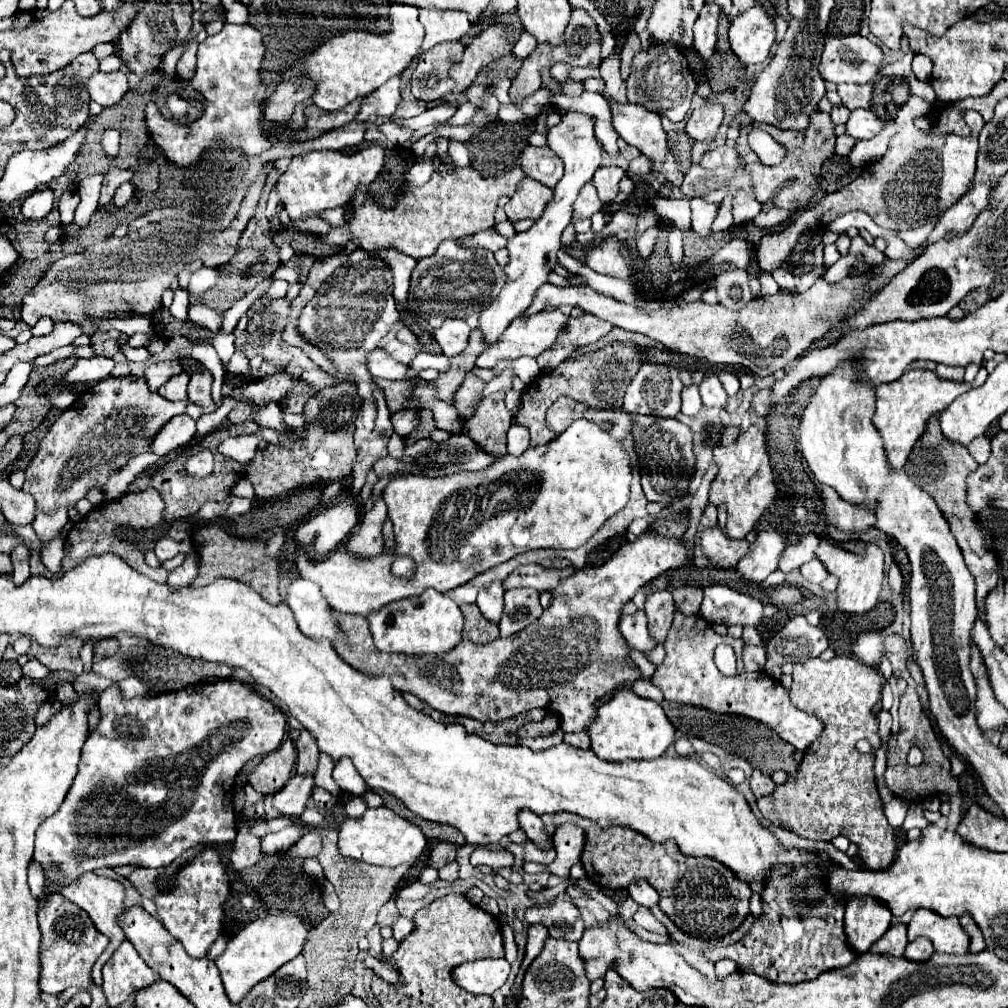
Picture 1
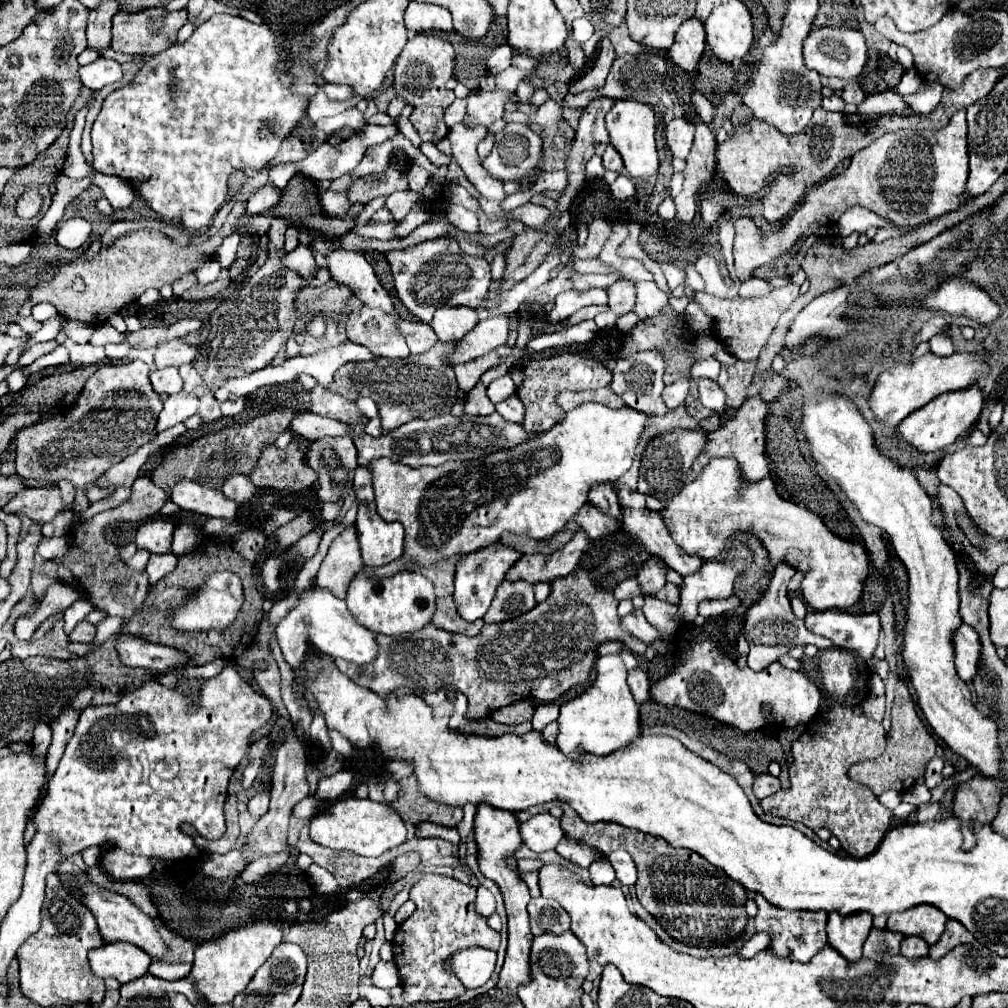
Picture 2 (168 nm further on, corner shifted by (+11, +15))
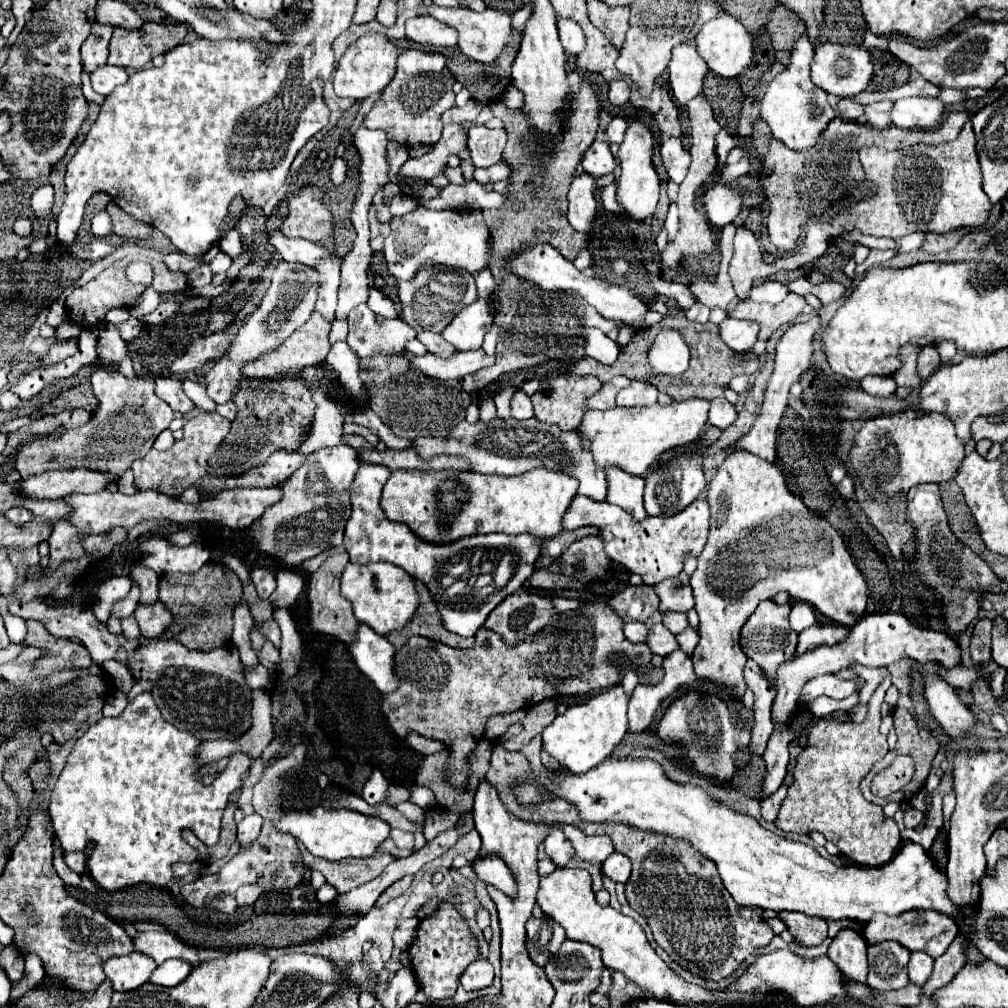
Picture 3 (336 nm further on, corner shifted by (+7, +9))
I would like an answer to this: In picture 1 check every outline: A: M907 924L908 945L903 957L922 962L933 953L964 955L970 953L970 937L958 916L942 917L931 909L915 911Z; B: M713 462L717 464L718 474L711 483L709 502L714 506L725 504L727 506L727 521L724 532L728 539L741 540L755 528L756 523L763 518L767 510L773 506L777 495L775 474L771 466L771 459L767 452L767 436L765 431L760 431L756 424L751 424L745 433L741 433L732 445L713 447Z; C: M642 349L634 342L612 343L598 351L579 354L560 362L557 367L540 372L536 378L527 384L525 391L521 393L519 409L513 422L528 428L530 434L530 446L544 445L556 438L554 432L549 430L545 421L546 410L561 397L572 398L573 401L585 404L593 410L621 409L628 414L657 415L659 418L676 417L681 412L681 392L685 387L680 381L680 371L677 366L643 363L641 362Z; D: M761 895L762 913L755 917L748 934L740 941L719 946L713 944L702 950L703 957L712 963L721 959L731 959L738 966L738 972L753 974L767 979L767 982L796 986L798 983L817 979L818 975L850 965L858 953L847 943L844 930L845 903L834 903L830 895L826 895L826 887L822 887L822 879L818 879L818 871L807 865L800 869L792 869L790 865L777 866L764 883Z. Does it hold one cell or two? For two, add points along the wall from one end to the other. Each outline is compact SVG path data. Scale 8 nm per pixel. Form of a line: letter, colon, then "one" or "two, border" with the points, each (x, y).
A: two, border (909, 941), (919, 936), (924, 936), (931, 943), (935, 952)
B: one
C: two, border (643, 363), (625, 388), (622, 399), (623, 407)
D: one

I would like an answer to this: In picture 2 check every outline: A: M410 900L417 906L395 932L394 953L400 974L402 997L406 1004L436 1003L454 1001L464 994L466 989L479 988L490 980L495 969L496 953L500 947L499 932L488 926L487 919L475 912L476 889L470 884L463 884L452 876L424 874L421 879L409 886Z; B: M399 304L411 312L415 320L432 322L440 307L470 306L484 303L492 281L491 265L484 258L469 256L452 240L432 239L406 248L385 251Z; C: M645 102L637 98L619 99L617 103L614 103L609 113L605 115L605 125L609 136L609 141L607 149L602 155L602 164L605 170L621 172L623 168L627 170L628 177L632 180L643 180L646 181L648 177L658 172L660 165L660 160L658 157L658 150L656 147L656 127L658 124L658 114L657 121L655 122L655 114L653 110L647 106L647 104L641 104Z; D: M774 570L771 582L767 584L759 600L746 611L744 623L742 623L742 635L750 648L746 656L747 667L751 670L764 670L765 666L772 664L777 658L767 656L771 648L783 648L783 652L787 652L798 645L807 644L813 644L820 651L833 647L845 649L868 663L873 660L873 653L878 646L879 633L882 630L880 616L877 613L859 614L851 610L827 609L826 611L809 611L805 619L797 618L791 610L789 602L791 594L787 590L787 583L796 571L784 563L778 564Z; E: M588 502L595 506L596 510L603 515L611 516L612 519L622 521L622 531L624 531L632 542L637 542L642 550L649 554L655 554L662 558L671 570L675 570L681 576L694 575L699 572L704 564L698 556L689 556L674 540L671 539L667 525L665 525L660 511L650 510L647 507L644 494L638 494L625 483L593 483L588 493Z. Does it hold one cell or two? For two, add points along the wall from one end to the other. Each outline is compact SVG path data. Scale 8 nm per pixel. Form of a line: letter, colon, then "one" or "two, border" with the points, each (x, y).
A: two, border (495, 950), (478, 946), (466, 947), (460, 949), (446, 963), (459, 982), (466, 988)
B: one
C: two, border (609, 146), (619, 154), (624, 167)
D: two, border (804, 619), (804, 624), (810, 631), (823, 635), (835, 646)
E: two, border (615, 484), (617, 502), (621, 506), (622, 511), (622, 520)

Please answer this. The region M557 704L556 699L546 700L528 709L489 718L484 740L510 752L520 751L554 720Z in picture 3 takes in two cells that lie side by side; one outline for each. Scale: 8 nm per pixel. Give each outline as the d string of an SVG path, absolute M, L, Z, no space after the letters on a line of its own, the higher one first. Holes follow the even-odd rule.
M553 699L528 707L527 716L512 724L501 737L491 742L492 745L501 746L510 752L520 751L535 736L542 734L545 727L554 720L557 704L556 699Z
M519 709L512 714L504 714L502 716L489 718L486 724L484 740L492 742L496 740L496 738L501 737L512 724L520 722L522 718L525 718L527 713L528 709Z

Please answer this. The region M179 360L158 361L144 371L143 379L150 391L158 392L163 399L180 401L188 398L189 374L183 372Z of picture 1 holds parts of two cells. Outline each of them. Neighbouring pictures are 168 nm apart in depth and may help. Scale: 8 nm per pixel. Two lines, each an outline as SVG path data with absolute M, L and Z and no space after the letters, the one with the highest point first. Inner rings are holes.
M165 360L150 365L143 374L143 379L145 379L150 391L157 392L158 388L161 387L165 381L173 378L173 375L182 374L183 368L180 363L179 360Z
M185 372L182 374L173 375L173 378L165 381L165 383L158 388L157 392L163 399L168 399L169 401L180 401L187 399L187 386L189 379L189 374Z

